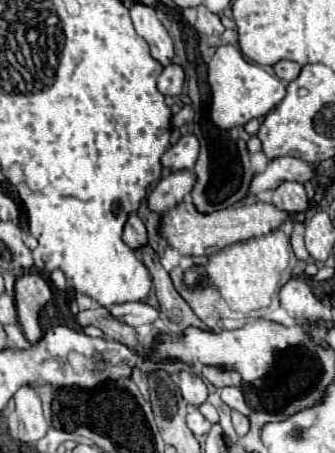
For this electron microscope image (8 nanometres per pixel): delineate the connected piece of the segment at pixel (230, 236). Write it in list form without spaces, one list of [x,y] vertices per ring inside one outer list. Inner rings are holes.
[[[247,196],[243,198],[243,202],[239,202],[239,206],[229,206],[227,210],[215,210],[215,214],[199,214],[193,202],[181,202],[175,210],[165,214],[161,224],[161,234],[167,236],[169,244],[179,248],[179,252],[185,256],[211,256],[229,244],[269,234],[271,230],[277,230],[281,224],[289,222],[291,218],[293,218],[291,212],[279,210],[271,202],[261,202],[257,196]]]

